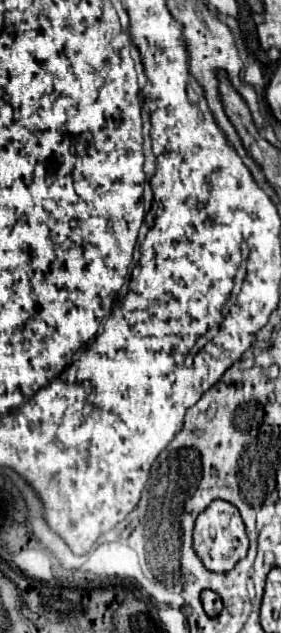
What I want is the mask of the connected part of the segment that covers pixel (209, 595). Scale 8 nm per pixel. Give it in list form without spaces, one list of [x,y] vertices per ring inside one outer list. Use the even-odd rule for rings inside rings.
[[[209,589],[201,593],[201,603],[203,603],[203,609],[205,609],[205,613],[207,613],[209,617],[217,617],[219,611],[221,611],[221,607],[223,607],[221,597],[219,597],[217,593],[209,591]]]

